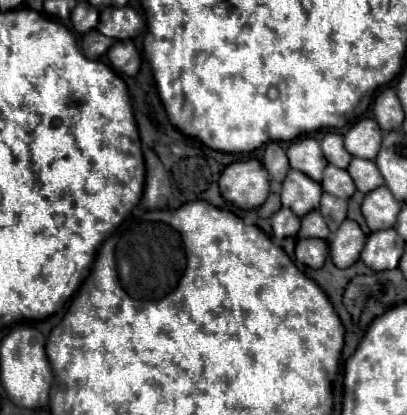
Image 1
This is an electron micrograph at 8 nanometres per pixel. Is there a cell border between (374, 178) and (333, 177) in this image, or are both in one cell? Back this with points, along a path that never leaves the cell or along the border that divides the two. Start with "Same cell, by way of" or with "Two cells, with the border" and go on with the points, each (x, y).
Two cells, with the border (347, 169), (347, 171), (350, 173), (350, 176), (352, 176), (352, 180), (354, 180), (354, 184), (356, 185), (357, 191)

